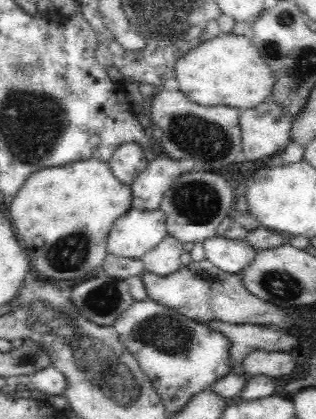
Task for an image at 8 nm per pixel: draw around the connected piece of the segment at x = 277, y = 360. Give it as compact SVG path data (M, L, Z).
M254 350L244 358L242 367L249 376L264 375L275 379L286 379L286 376L290 376L296 370L296 359L288 352Z

